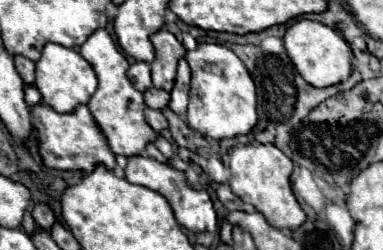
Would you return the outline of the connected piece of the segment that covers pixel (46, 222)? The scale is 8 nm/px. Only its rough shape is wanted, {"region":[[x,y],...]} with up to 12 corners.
{"region":[[36,204],[32,218],[44,230],[54,224],[50,206]]}

